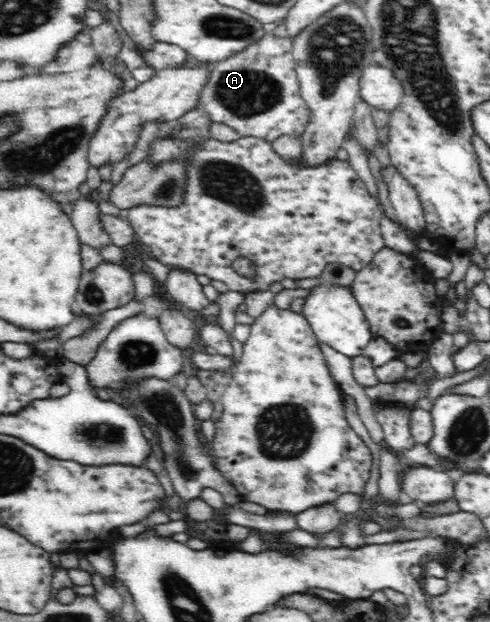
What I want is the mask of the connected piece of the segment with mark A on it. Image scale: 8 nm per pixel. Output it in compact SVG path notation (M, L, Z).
M273 32L265 33L259 41L253 42L242 49L240 53L233 54L232 57L225 58L224 60L211 64L210 75L207 76L207 82L203 86L202 94L200 94L202 109L207 113L212 121L224 122L228 126L232 126L240 137L250 137L253 135L254 138L262 138L268 140L270 143L274 142L276 138L280 136L291 136L292 138L301 138L302 132L306 130L307 120L310 119L309 108L307 108L306 101L302 100L299 96L299 82L298 75L295 69L295 58L293 55L293 46L291 43L290 36L278 37Z

